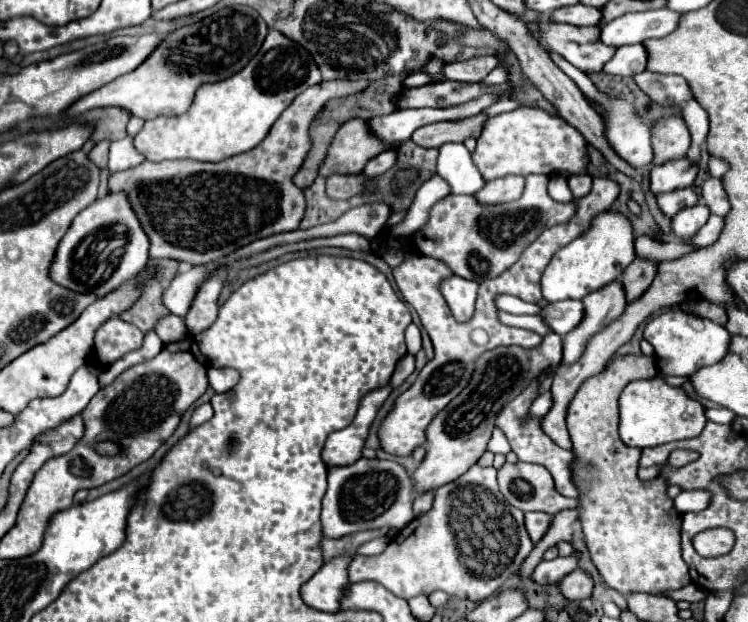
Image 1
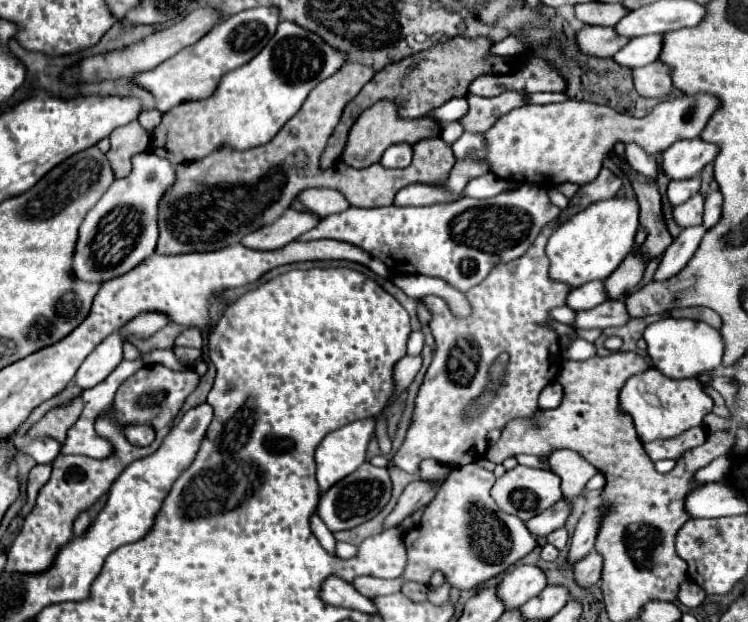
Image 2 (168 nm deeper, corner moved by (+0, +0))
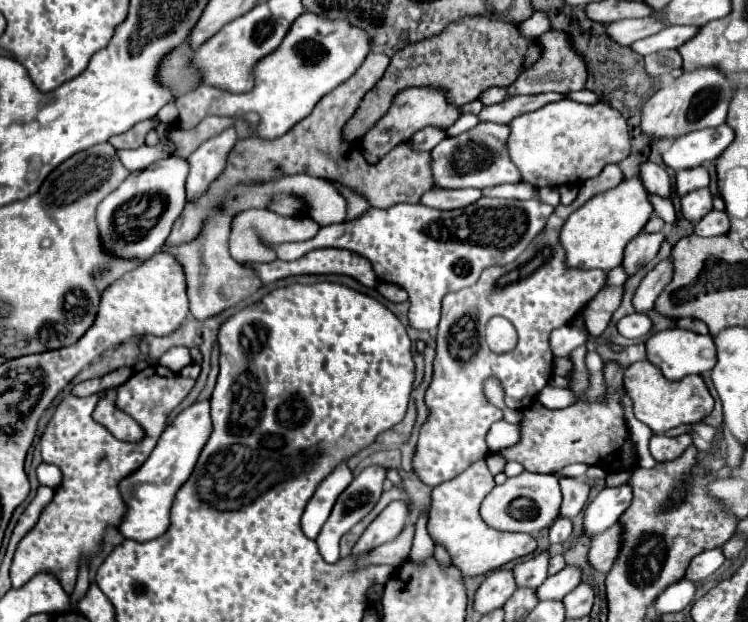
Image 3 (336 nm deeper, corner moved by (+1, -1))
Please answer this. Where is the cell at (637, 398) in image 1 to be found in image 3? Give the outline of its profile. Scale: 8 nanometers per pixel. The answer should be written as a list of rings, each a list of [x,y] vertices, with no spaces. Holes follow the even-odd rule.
[[[650,361],[632,363],[624,373],[624,387],[632,399],[634,417],[648,425],[654,433],[666,433],[684,423],[700,423],[714,409],[714,399],[700,375],[668,381]]]

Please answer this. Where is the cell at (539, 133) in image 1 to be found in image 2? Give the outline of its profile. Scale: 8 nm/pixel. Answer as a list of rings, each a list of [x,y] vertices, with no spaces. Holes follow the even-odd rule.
[[[681,94],[659,102],[653,112],[643,118],[633,118],[613,112],[609,106],[591,102],[567,100],[561,104],[527,104],[501,116],[491,130],[485,132],[489,160],[493,172],[509,182],[535,184],[539,188],[553,188],[565,182],[587,184],[599,170],[603,160],[613,152],[617,142],[635,142],[647,154],[655,156],[667,150],[673,142],[685,138],[699,138],[703,128],[721,102],[713,94]]]

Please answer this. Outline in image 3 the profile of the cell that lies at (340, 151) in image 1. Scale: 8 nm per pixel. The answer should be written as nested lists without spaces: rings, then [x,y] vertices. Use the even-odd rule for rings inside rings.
[[[426,87],[404,89],[404,91],[396,93],[386,115],[380,117],[380,121],[362,137],[362,155],[368,163],[376,163],[396,145],[408,141],[408,137],[412,137],[412,133],[416,133],[428,125],[436,127],[436,129],[448,129],[458,117],[460,117],[460,109],[448,105],[444,95],[438,89],[426,89]]]

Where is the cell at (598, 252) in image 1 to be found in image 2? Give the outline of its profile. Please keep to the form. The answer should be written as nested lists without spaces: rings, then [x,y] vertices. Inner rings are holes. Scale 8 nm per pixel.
[[[615,196],[599,200],[589,208],[583,208],[567,222],[563,222],[549,238],[547,256],[551,260],[549,274],[557,282],[565,282],[573,288],[591,280],[605,280],[621,264],[621,260],[633,250],[635,234],[639,228],[639,204],[635,198]]]

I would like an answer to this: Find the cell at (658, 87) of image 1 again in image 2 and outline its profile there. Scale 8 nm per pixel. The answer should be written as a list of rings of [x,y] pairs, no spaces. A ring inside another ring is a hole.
[[[655,60],[647,66],[633,70],[633,78],[635,78],[635,88],[641,96],[657,98],[673,92],[671,66],[663,64],[661,60]]]

